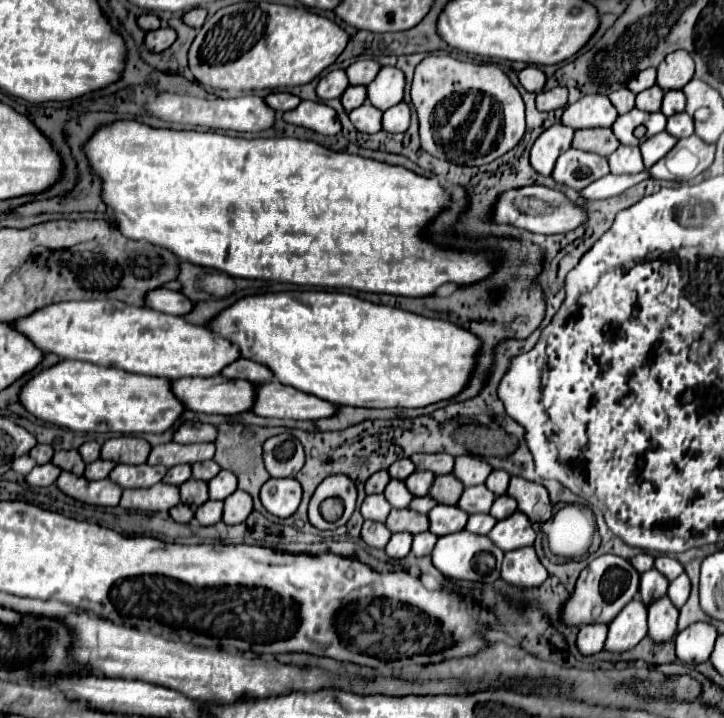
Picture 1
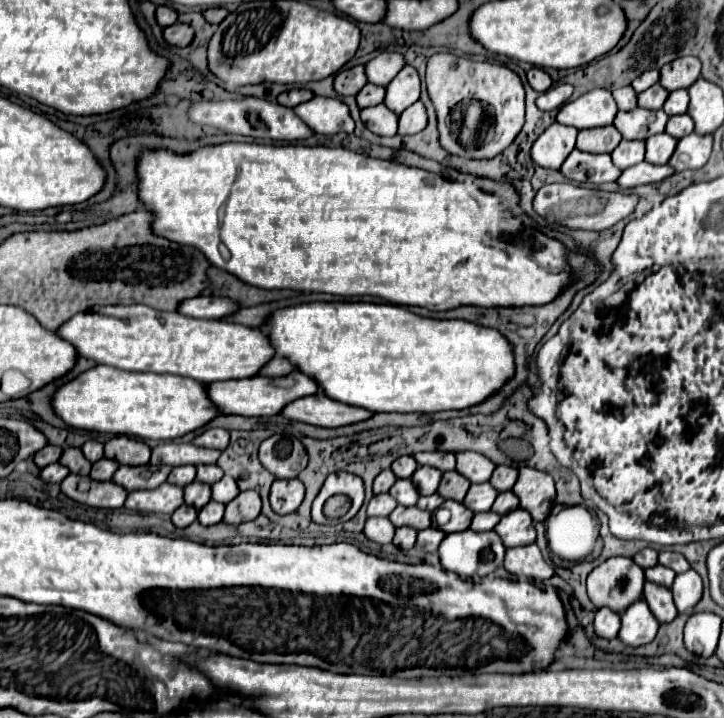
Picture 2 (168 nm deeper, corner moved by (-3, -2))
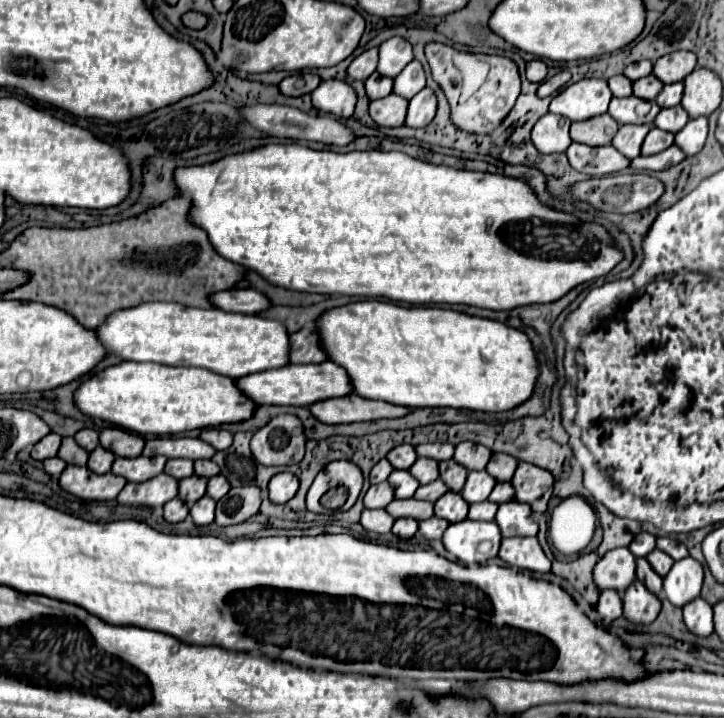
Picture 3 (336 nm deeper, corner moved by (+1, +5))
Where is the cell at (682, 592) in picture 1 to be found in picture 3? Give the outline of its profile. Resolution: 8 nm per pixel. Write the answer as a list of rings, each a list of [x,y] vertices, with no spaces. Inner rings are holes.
[[[691,556],[673,564],[669,574],[663,578],[663,596],[673,606],[685,606],[695,600],[703,586],[703,568]]]

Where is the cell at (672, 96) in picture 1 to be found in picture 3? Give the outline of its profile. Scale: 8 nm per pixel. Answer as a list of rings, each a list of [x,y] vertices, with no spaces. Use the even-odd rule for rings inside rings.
[[[673,82],[663,86],[663,90],[657,96],[657,104],[661,108],[671,108],[671,106],[677,106],[681,98],[683,98],[683,82]]]

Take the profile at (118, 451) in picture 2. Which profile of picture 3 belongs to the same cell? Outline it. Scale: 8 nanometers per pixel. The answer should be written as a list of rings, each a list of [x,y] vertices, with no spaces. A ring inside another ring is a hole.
[[[105,428],[101,430],[101,446],[123,458],[137,458],[141,456],[145,440],[121,428]]]

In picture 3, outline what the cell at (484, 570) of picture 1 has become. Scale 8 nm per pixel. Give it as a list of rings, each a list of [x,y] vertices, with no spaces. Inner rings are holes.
[[[493,520],[455,522],[449,524],[449,528],[443,534],[445,550],[465,566],[483,564],[489,558],[495,558],[499,552],[499,544],[501,544],[501,534],[499,526]]]

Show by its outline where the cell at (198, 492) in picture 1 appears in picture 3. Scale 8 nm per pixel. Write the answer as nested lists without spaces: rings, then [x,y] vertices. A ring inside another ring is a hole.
[[[195,474],[185,480],[179,480],[179,498],[187,506],[191,506],[205,496],[205,486],[207,486],[207,480],[201,476],[195,476]]]

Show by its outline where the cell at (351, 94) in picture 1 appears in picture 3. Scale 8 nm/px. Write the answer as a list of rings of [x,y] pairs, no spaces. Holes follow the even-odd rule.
[[[373,72],[367,80],[365,80],[365,92],[369,100],[379,100],[383,96],[389,96],[393,90],[393,78],[385,78],[377,72]]]

